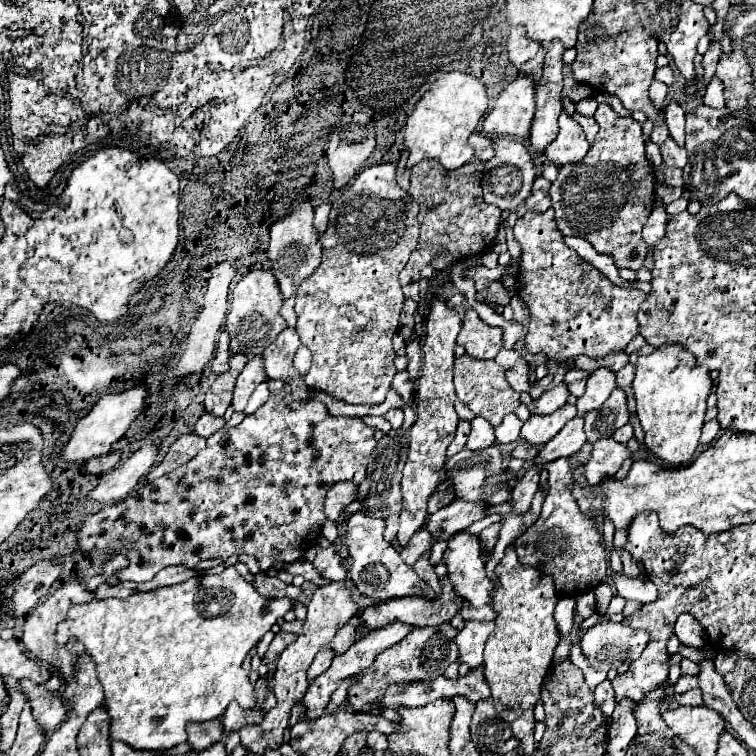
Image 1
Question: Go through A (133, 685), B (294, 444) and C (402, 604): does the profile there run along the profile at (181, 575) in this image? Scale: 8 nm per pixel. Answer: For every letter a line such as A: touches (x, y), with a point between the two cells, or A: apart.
A: touches (168, 585)
B: touches (166, 567)
C: apart

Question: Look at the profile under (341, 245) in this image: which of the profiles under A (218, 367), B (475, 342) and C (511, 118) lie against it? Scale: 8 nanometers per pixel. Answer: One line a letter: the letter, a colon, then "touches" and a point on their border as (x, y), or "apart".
A: apart
B: apart
C: apart

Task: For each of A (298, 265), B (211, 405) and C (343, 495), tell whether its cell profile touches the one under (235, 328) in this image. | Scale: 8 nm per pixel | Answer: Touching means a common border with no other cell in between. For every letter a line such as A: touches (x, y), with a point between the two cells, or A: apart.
A: touches (278, 284)
B: touches (241, 353)
C: apart

